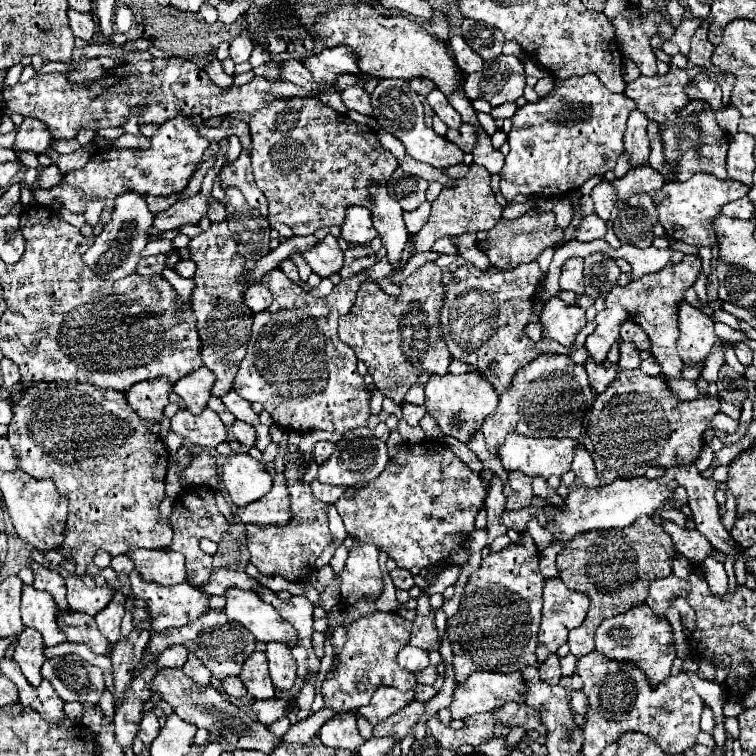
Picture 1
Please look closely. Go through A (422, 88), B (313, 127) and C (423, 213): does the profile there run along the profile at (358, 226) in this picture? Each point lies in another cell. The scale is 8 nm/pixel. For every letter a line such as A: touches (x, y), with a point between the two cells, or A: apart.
A: apart
B: touches (353, 205)
C: apart

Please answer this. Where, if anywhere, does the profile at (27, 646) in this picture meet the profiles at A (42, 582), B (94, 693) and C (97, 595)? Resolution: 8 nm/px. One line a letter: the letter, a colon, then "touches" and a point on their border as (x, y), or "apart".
A: apart
B: touches (40, 669)
C: apart

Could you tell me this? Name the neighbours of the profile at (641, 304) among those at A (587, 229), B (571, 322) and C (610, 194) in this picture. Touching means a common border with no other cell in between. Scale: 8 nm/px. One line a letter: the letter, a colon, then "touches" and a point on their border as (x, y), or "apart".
A: apart
B: apart
C: apart

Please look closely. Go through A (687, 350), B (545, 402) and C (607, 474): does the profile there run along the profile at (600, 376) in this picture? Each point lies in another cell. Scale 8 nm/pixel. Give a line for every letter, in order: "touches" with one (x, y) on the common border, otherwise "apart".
A: apart
B: touches (588, 380)
C: touches (609, 385)

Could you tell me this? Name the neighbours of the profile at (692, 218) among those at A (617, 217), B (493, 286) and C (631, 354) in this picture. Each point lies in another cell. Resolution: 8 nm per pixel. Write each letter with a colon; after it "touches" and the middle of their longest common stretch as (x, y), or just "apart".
A: touches (655, 207)
B: apart
C: apart

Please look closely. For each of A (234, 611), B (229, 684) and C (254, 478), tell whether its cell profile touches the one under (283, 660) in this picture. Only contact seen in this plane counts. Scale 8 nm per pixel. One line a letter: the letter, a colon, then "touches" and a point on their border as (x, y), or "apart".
A: touches (280, 643)
B: apart
C: apart

